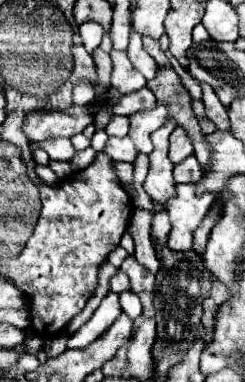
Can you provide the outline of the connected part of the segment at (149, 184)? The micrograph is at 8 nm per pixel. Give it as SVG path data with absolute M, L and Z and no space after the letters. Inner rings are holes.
M169 119L169 121L165 121L165 125L161 125L161 129L157 129L157 133L153 133L153 137L151 137L153 151L149 155L149 173L143 183L143 189L149 193L149 197L163 205L175 195L173 163L167 157L169 135L173 133L175 127L177 127L177 123L173 119Z

